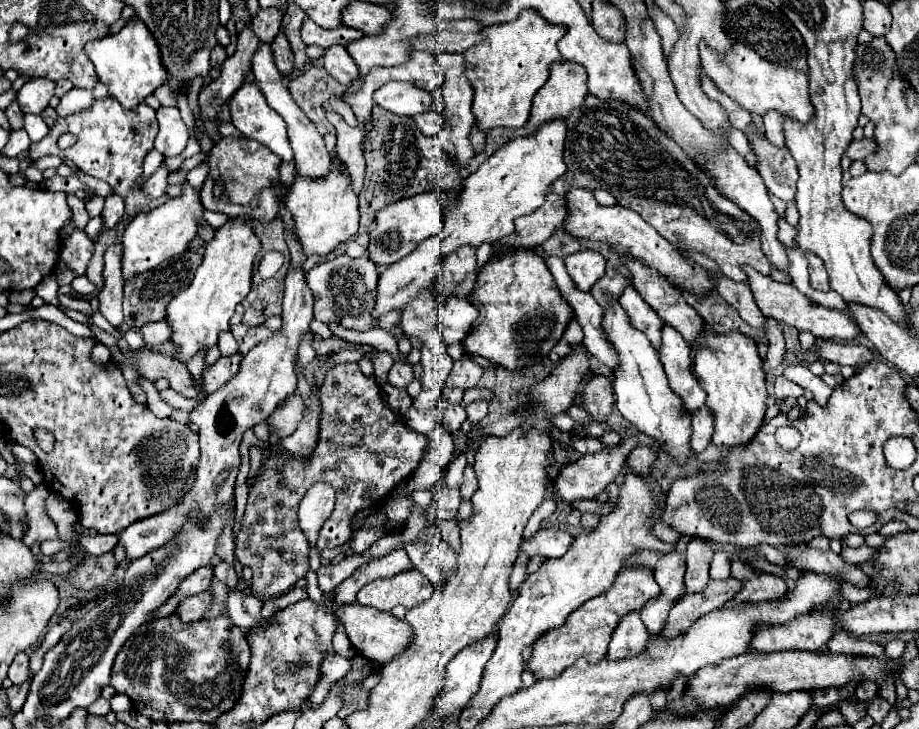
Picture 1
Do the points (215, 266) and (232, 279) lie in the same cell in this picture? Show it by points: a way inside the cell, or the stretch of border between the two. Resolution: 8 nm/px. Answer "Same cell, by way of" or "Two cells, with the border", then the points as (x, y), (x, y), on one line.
Same cell, by way of (218, 281)

